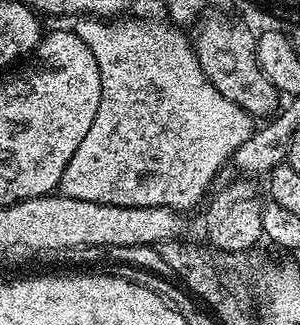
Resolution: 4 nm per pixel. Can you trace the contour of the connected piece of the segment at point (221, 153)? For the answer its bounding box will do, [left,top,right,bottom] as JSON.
[58,16,256,208]

